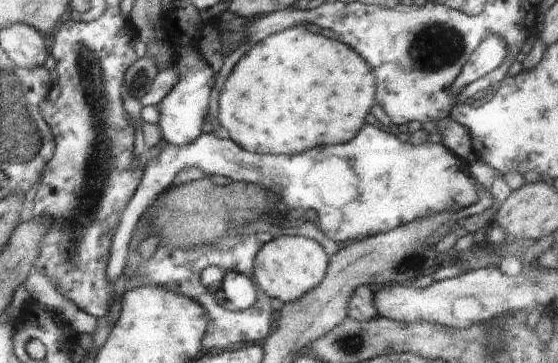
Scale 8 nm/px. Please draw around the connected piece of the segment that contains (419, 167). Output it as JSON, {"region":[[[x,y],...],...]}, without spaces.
{"region":[[[365,123],[366,126],[358,132],[354,140],[348,144],[340,146],[318,146],[310,152],[304,152],[300,156],[272,156],[272,154],[250,154],[247,150],[242,150],[241,146],[236,146],[236,142],[228,138],[220,138],[214,133],[202,133],[194,142],[186,146],[174,146],[165,143],[160,145],[160,152],[149,162],[143,164],[144,170],[141,181],[135,188],[134,196],[130,198],[130,204],[126,206],[124,214],[121,214],[118,228],[111,242],[109,261],[106,265],[106,276],[108,282],[114,282],[122,276],[127,266],[128,249],[133,244],[128,244],[132,240],[132,230],[138,218],[146,212],[146,208],[156,200],[156,194],[164,192],[172,180],[182,168],[200,168],[204,174],[216,178],[216,176],[228,176],[232,180],[242,180],[242,182],[252,182],[252,184],[262,184],[269,191],[274,192],[281,198],[283,212],[290,212],[292,209],[308,208],[314,210],[320,220],[317,228],[332,240],[341,242],[361,237],[371,237],[378,233],[385,233],[395,229],[397,226],[415,221],[419,218],[431,217],[440,213],[458,213],[464,208],[474,204],[478,200],[478,182],[470,174],[469,163],[459,156],[456,156],[449,148],[441,142],[424,145],[413,145],[410,142],[401,142],[394,132],[385,132],[378,126]]]}

